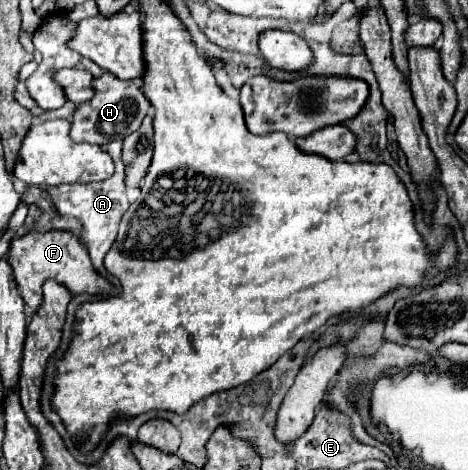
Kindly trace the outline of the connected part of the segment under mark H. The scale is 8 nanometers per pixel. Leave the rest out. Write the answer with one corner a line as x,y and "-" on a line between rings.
105,72
103,76
93,80
93,98
85,104
79,104
73,112
73,120
71,120
71,132
69,136
77,142
89,142
89,144
97,144
101,148
105,148
109,142
113,142
113,138
125,138
131,132
135,132
147,110
149,110
149,102
145,100
143,92
139,88
135,88
135,82
125,82
125,80
117,80
117,76

